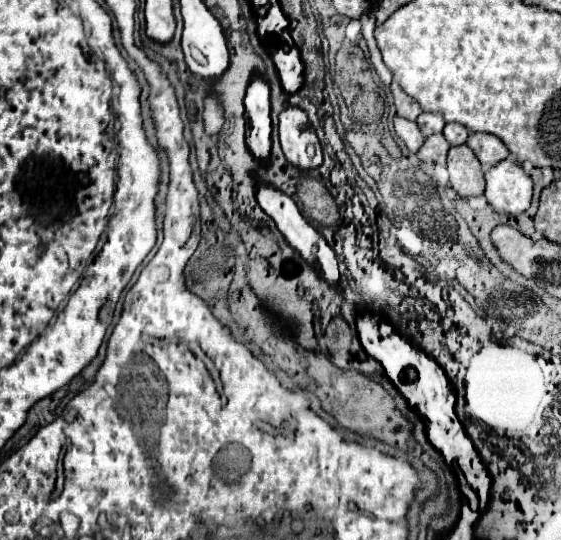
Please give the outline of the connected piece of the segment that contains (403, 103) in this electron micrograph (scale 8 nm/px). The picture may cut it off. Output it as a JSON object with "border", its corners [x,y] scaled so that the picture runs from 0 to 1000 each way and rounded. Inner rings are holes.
{"border":[[[704,150],[697,154],[697,169],[701,169],[701,180],[704,180],[704,198],[708,198],[708,213],[711,217],[740,224],[754,209],[747,191],[740,191],[725,172],[718,172],[718,165]]]}

